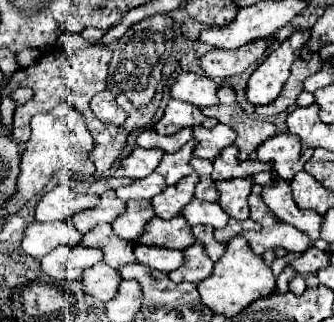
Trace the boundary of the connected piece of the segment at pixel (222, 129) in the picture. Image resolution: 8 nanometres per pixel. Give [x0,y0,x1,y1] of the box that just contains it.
[193,124,237,160]

